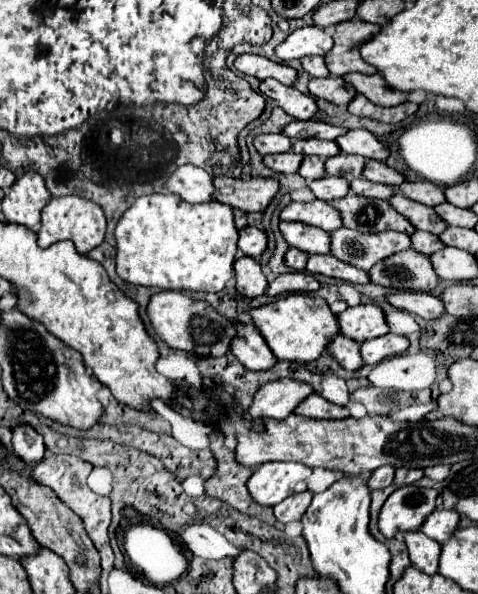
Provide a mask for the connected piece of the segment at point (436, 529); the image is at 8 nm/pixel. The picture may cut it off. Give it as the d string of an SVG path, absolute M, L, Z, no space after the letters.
M434 509L426 517L426 521L422 525L422 531L434 541L446 543L452 537L452 533L458 529L458 521L460 521L460 515L456 511L452 511L452 509Z

